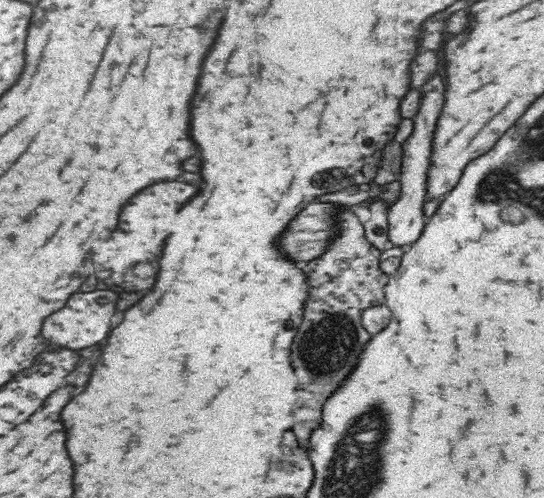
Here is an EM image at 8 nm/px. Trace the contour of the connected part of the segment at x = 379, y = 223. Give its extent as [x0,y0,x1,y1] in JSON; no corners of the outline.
[363,199,390,252]

